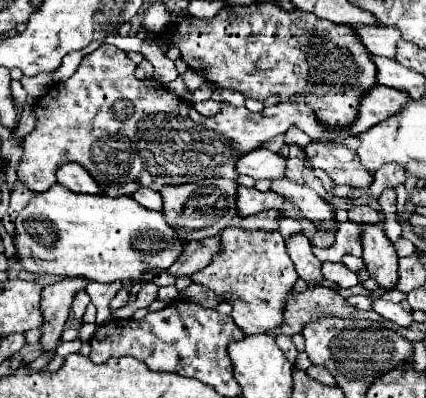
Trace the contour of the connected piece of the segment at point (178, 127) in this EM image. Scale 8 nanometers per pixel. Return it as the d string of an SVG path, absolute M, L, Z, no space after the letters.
M100 46L96 52L84 56L80 68L70 80L54 84L50 92L34 104L36 126L22 142L24 152L16 168L18 180L28 190L44 192L46 188L50 188L50 184L56 182L56 168L66 162L78 162L80 166L84 166L92 174L92 178L102 186L102 192L112 198L132 196L138 188L150 188L158 192L166 184L186 184L204 178L236 180L238 172L234 168L234 162L242 154L260 148L264 140L284 134L290 126L300 128L312 140L340 140L346 136L366 132L368 128L386 120L386 116L394 116L394 112L400 112L402 104L406 104L408 100L408 92L376 84L374 88L370 88L370 92L366 92L366 96L362 96L358 120L354 120L354 124L350 124L348 130L324 128L324 124L318 120L318 116L314 116L314 110L306 104L306 100L302 100L302 96L296 96L292 102L278 102L274 106L266 106L260 114L252 114L244 106L236 108L224 102L222 110L216 116L202 116L188 102L162 88L160 82L152 78L136 78L134 70L136 64L122 50L118 50L116 46Z

